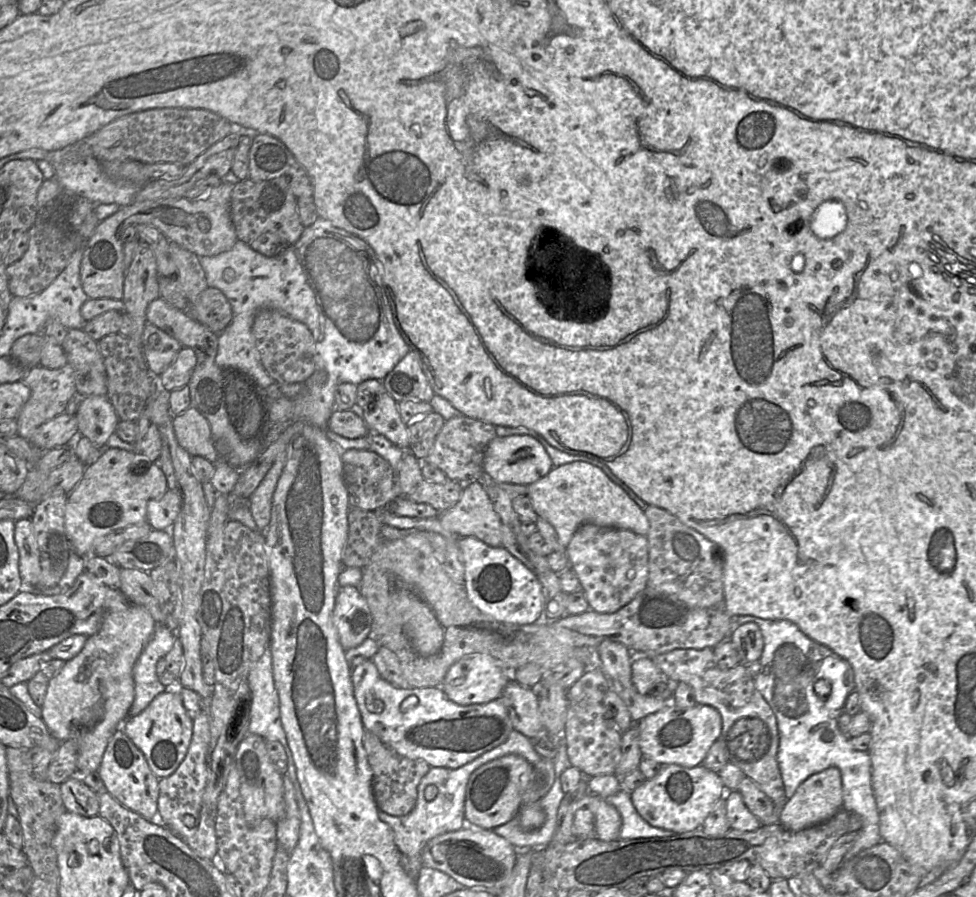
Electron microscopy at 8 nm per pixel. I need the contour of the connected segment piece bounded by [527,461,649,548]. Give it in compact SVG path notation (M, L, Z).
M572 461L553 467L547 475L528 485L527 496L531 499L537 516L545 519L554 527L562 548L566 548L576 529L585 523L623 528L642 536L646 536L649 531L649 520L644 510L630 498L622 487L611 481L600 467L588 461Z

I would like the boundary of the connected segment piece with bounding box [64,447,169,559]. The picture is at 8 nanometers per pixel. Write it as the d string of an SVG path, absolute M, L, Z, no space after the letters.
M104 448L98 460L86 466L83 477L68 494L65 506L64 526L67 538L76 553L87 559L91 555L93 543L117 529L147 521L147 505L150 500L158 499L168 491L166 477L156 462L143 455L118 448Z

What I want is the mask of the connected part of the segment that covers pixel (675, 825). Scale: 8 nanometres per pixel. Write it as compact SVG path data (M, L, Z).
M670 764L663 766L654 778L645 780L634 789L630 798L639 815L651 826L682 834L701 828L721 799L723 788L724 784L717 772L701 765L687 768Z

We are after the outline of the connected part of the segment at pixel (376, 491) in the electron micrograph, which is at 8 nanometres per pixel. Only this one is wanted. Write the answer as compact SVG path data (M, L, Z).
M369 449L341 452L343 478L349 493L350 506L363 510L386 508L394 499L394 471L389 462Z

